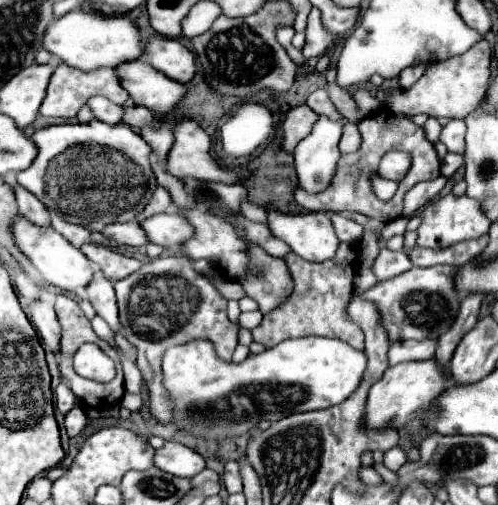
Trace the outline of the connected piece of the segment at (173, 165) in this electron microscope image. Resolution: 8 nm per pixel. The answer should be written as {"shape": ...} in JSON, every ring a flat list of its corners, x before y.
{"shape":[[181,119,175,129,175,143,169,151,167,167,169,173,175,177,197,177,197,179,211,179,223,183,237,183,235,173,221,169,209,149,211,139,193,119]]}

